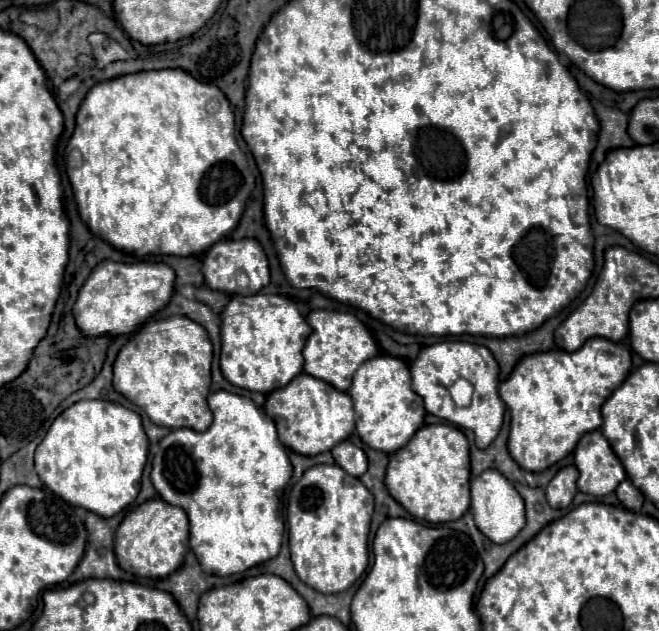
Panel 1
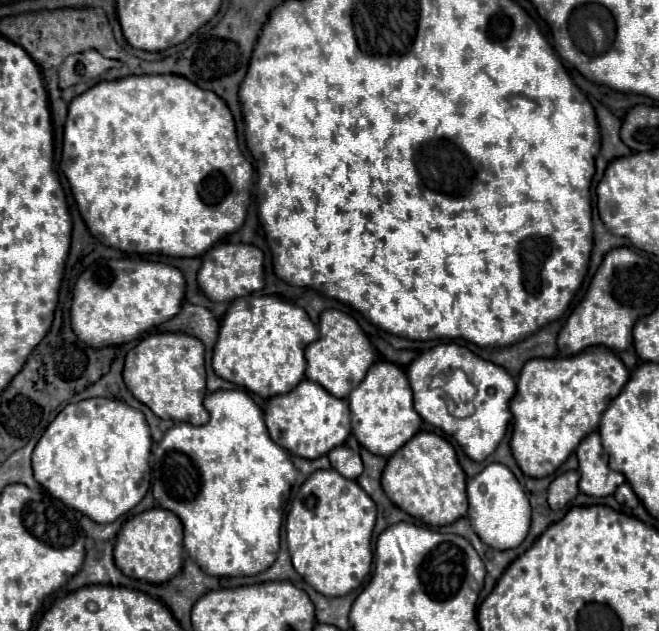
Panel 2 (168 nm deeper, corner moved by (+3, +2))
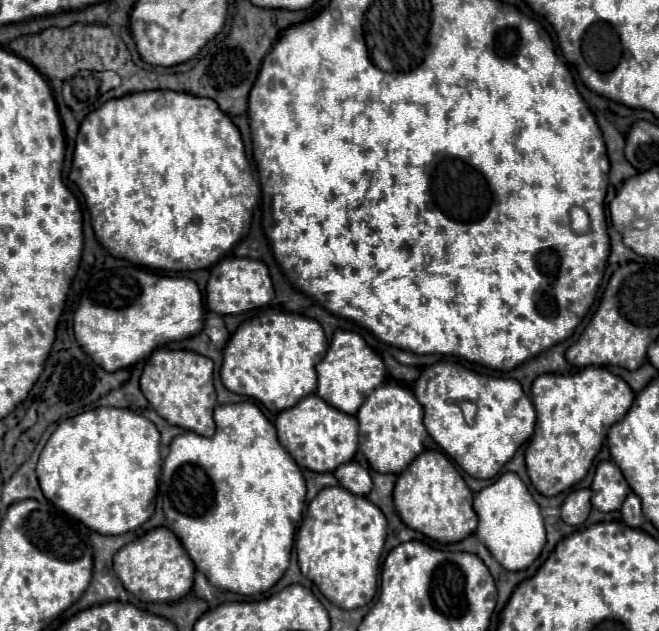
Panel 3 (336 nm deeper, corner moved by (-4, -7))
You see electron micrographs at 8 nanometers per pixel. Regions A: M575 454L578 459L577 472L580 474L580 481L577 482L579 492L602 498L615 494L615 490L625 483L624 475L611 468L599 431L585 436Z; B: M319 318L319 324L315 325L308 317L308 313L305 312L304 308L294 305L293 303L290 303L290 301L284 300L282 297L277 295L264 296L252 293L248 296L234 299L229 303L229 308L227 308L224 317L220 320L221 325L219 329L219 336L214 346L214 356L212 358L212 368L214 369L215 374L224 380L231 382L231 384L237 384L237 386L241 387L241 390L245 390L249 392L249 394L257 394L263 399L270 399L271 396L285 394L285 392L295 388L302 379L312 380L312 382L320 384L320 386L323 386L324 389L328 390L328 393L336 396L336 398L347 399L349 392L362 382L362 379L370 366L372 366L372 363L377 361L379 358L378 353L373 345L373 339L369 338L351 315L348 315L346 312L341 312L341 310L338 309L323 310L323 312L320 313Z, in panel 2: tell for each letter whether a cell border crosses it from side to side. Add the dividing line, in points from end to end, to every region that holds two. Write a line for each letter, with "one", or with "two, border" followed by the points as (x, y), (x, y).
A: one
B: two, border (317, 325), (318, 336), (304, 349), (306, 363), (304, 370), (305, 378)

